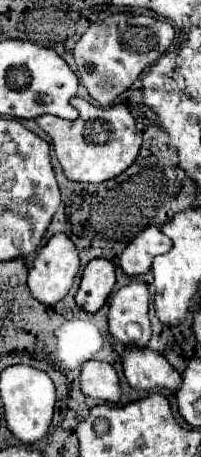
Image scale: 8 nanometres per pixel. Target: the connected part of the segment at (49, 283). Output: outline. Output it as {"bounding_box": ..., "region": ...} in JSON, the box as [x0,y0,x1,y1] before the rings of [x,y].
{"bounding_box":[28,233,78,305],"region":[[[56,233],[36,255],[28,273],[28,289],[42,305],[56,305],[68,295],[78,269],[78,249],[64,233]]]}

